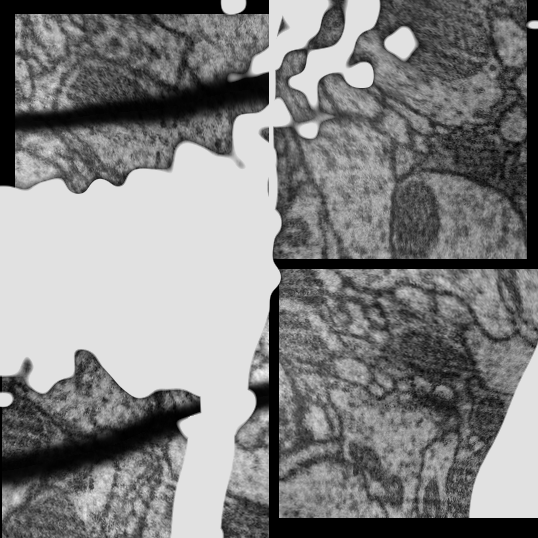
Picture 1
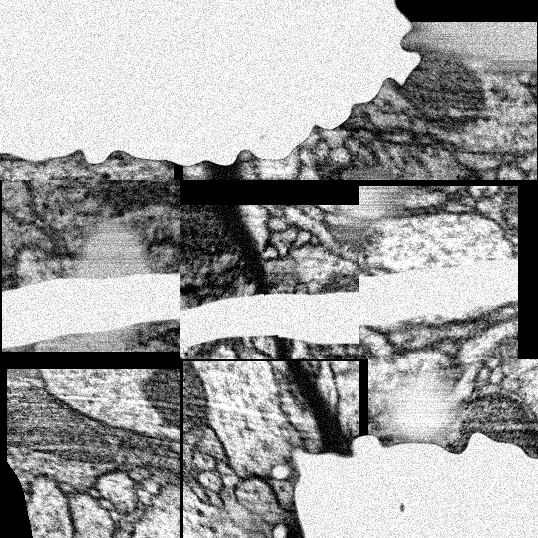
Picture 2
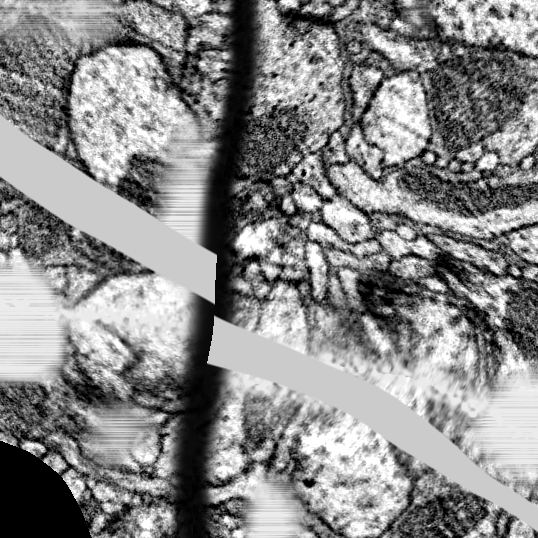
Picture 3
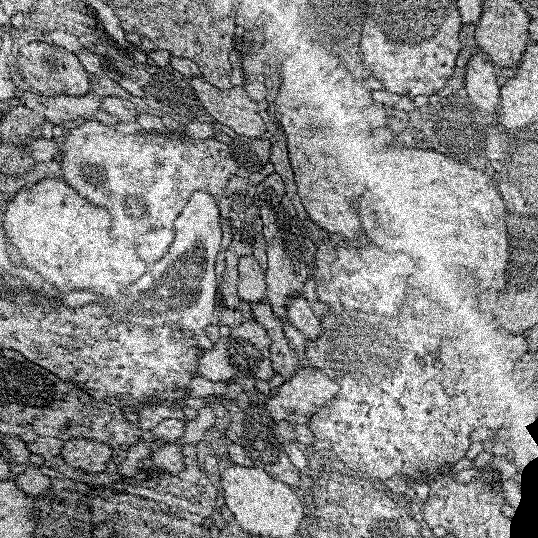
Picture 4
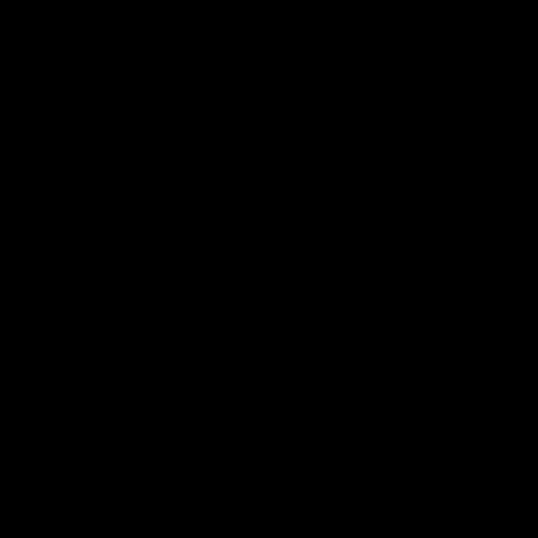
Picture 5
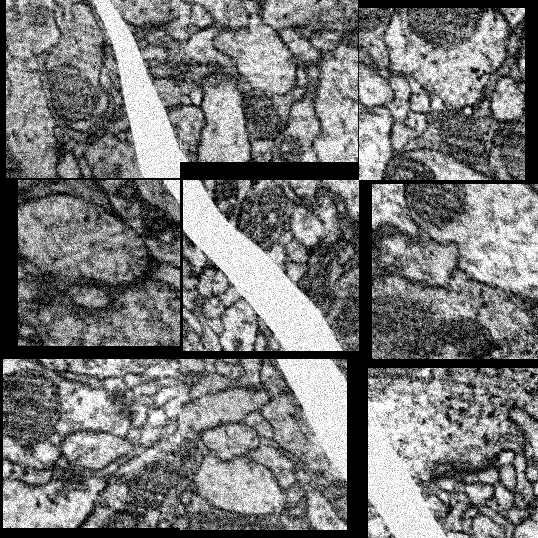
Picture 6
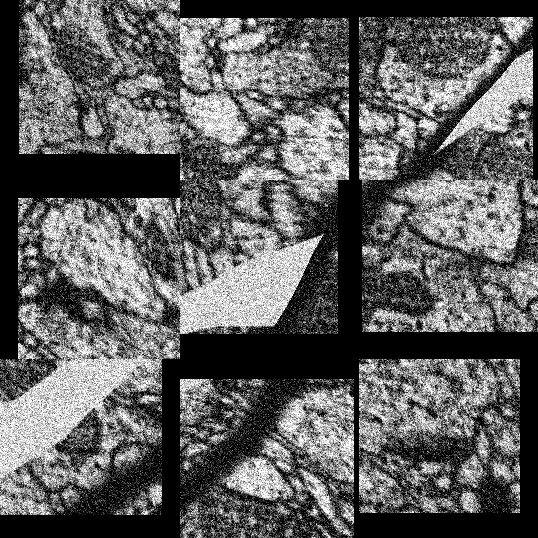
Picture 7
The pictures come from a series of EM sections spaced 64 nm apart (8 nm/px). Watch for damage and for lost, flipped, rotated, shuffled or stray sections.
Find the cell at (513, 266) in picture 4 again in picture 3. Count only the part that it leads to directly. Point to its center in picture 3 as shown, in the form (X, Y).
(141, 21)

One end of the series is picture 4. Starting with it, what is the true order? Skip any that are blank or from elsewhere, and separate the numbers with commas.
4, 1, 7, 6, 2, 3

